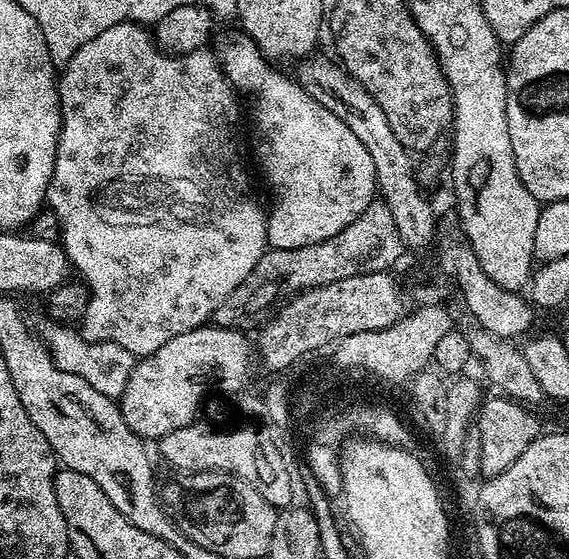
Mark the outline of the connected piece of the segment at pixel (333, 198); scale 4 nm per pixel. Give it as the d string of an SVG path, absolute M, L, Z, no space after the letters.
M236 31L232 37L225 38L217 48L217 56L232 89L244 98L251 97L251 105L255 108L255 157L275 196L275 206L267 213L268 246L297 249L321 243L324 235L332 237L349 227L349 223L361 216L365 207L377 197L373 159L369 159L365 143L346 129L333 111L317 103L317 99L313 99L294 76L286 77L246 33Z

